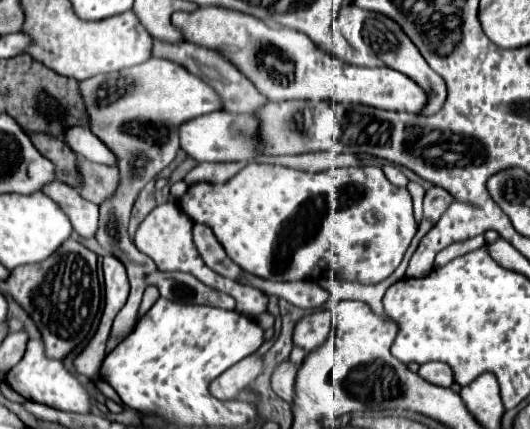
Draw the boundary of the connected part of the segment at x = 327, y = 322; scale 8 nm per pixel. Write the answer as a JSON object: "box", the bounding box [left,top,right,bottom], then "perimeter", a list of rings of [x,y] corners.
{"box":[293,311,333,351],"perimeter":[[[317,311],[299,319],[293,329],[293,343],[305,351],[313,351],[333,335],[333,311]]]}

